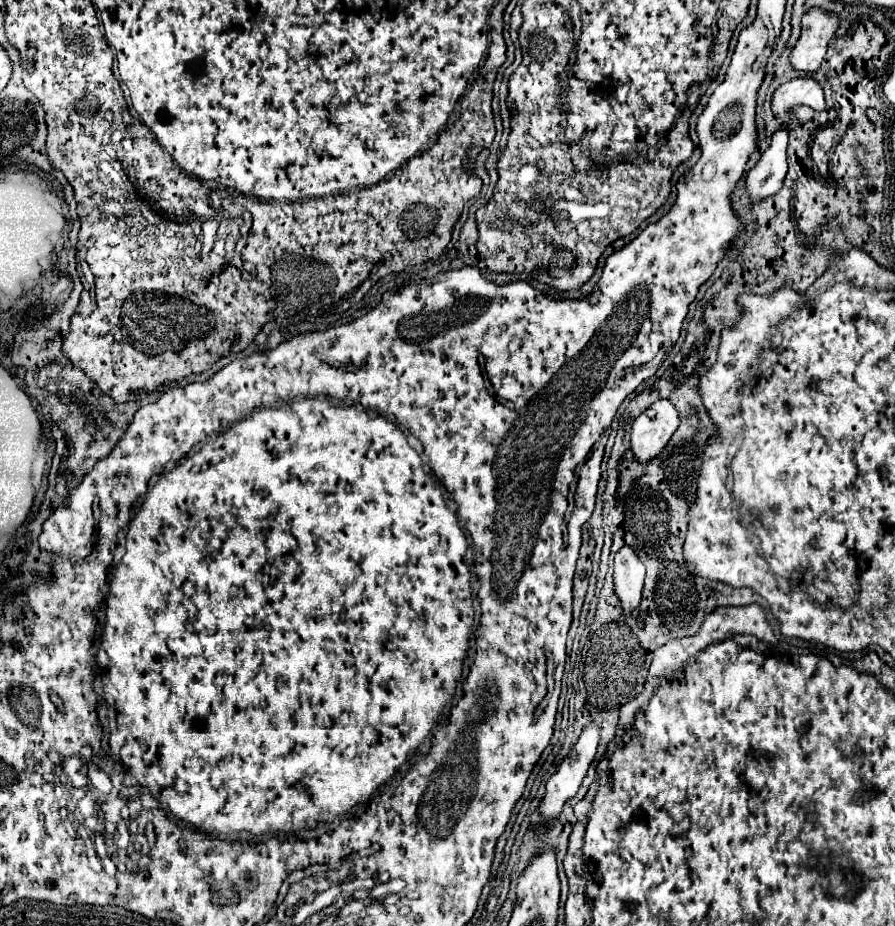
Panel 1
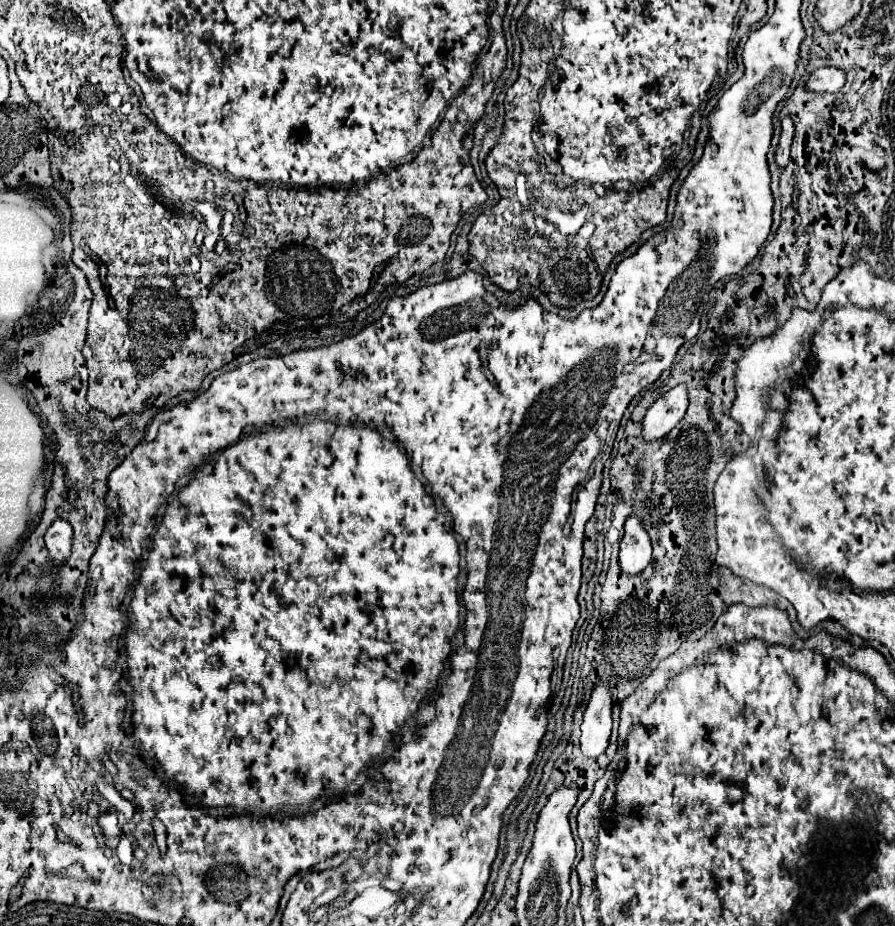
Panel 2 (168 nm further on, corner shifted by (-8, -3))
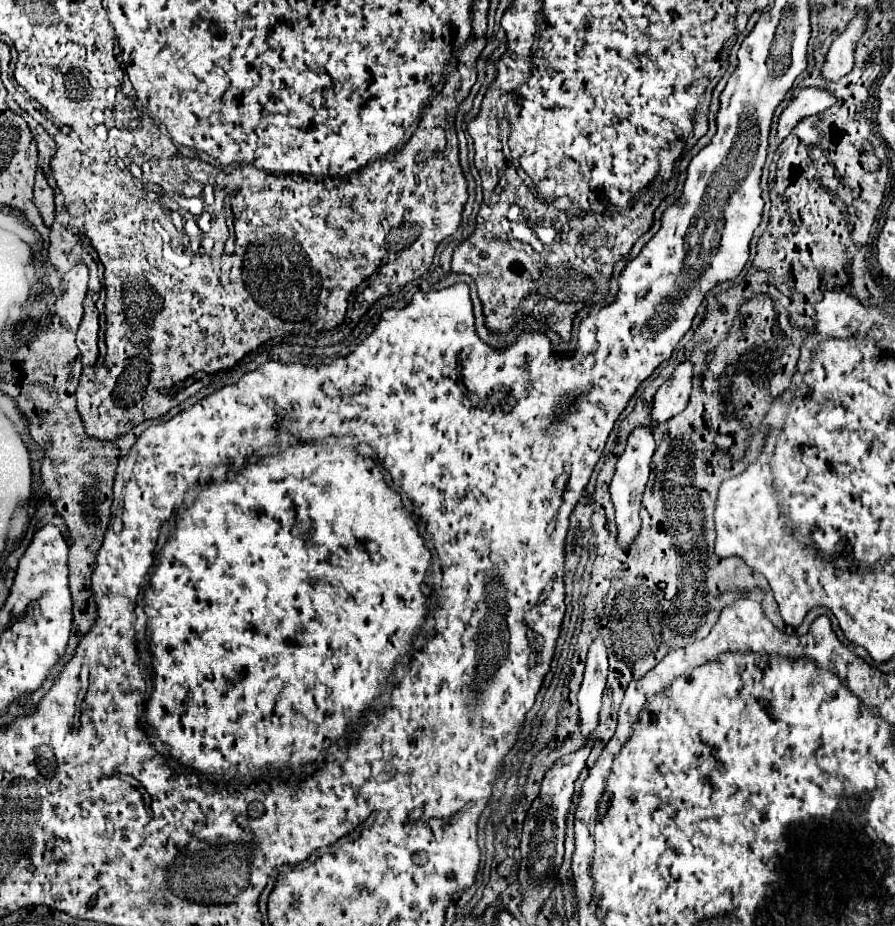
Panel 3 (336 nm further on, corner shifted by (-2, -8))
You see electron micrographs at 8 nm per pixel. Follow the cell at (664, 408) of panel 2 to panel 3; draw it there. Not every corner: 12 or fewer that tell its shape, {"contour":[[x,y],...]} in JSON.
{"contour":[[691,362],[653,398],[651,424],[663,424],[685,410],[693,378]]}

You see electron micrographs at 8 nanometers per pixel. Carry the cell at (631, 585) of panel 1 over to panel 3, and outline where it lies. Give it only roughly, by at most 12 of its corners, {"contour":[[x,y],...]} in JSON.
{"contour":[[651,428],[633,430],[609,486],[617,544],[639,536],[641,496],[655,452]]}

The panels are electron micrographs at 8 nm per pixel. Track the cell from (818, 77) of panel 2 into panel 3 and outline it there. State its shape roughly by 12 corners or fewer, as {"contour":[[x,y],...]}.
{"contour":[[863,14],[831,44],[823,80],[841,80],[853,70],[853,48],[865,30]]}

